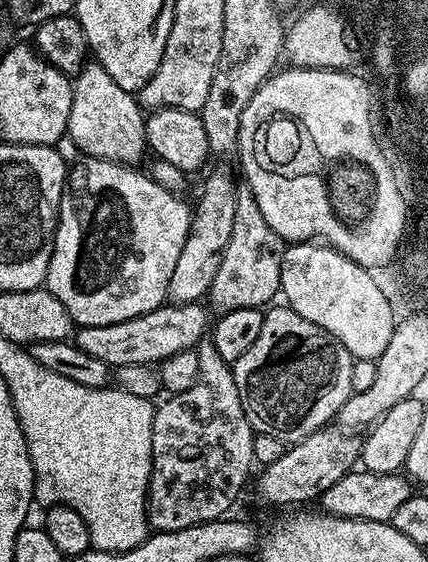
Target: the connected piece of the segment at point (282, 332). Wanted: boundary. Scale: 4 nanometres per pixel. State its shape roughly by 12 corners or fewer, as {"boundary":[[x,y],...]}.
{"boundary":[[288,304],[232,367],[254,431],[336,419],[355,359]]}

